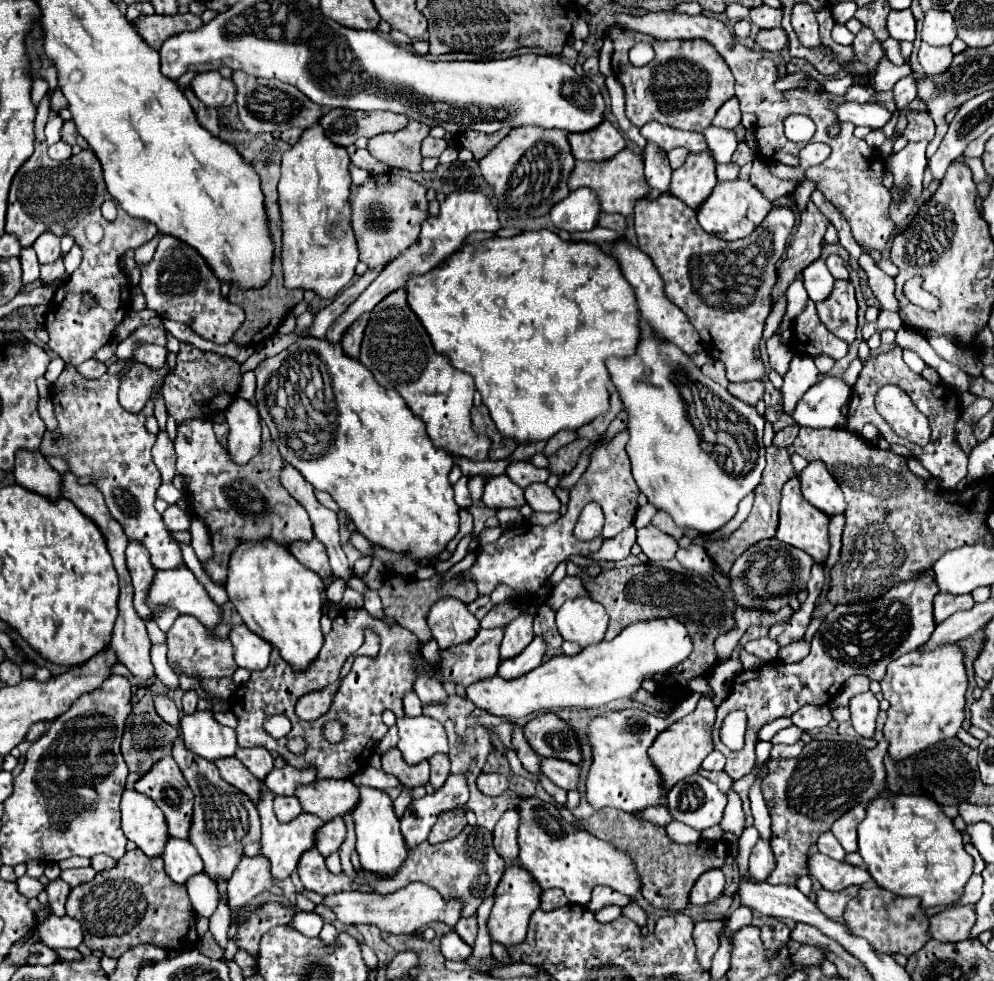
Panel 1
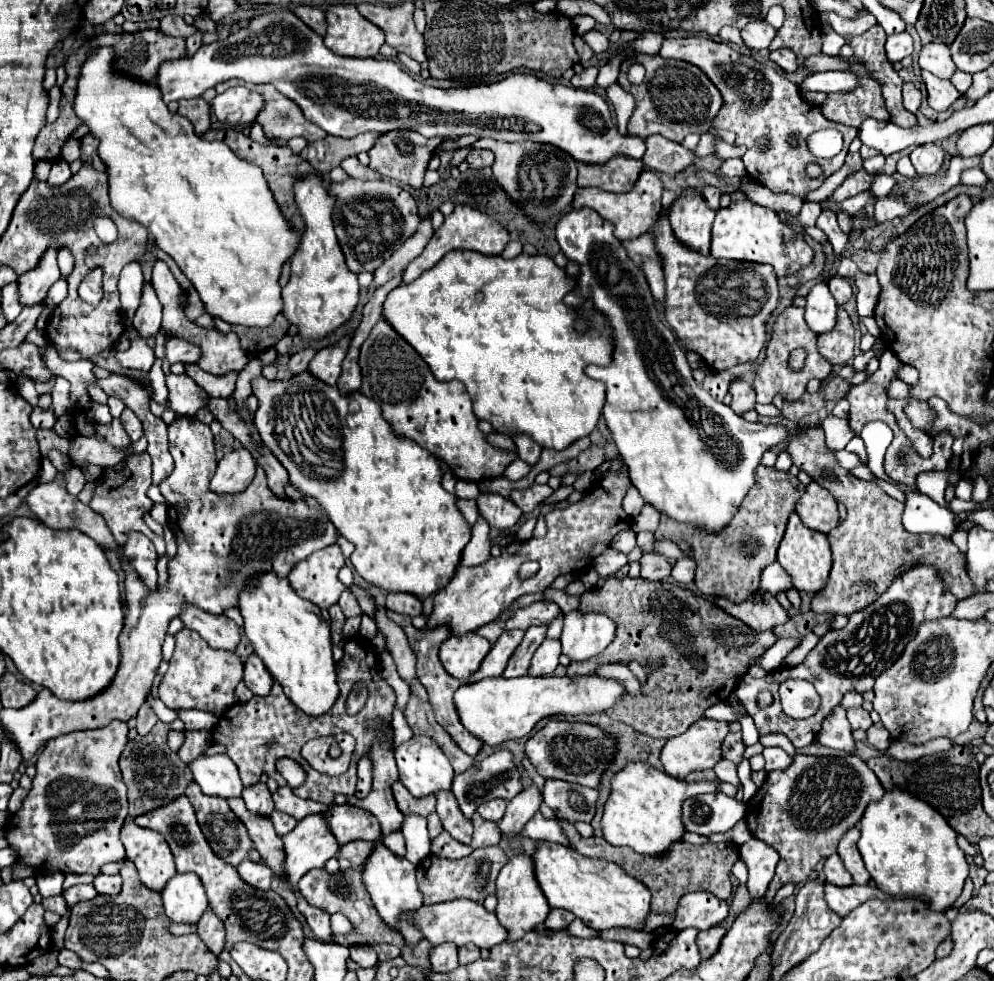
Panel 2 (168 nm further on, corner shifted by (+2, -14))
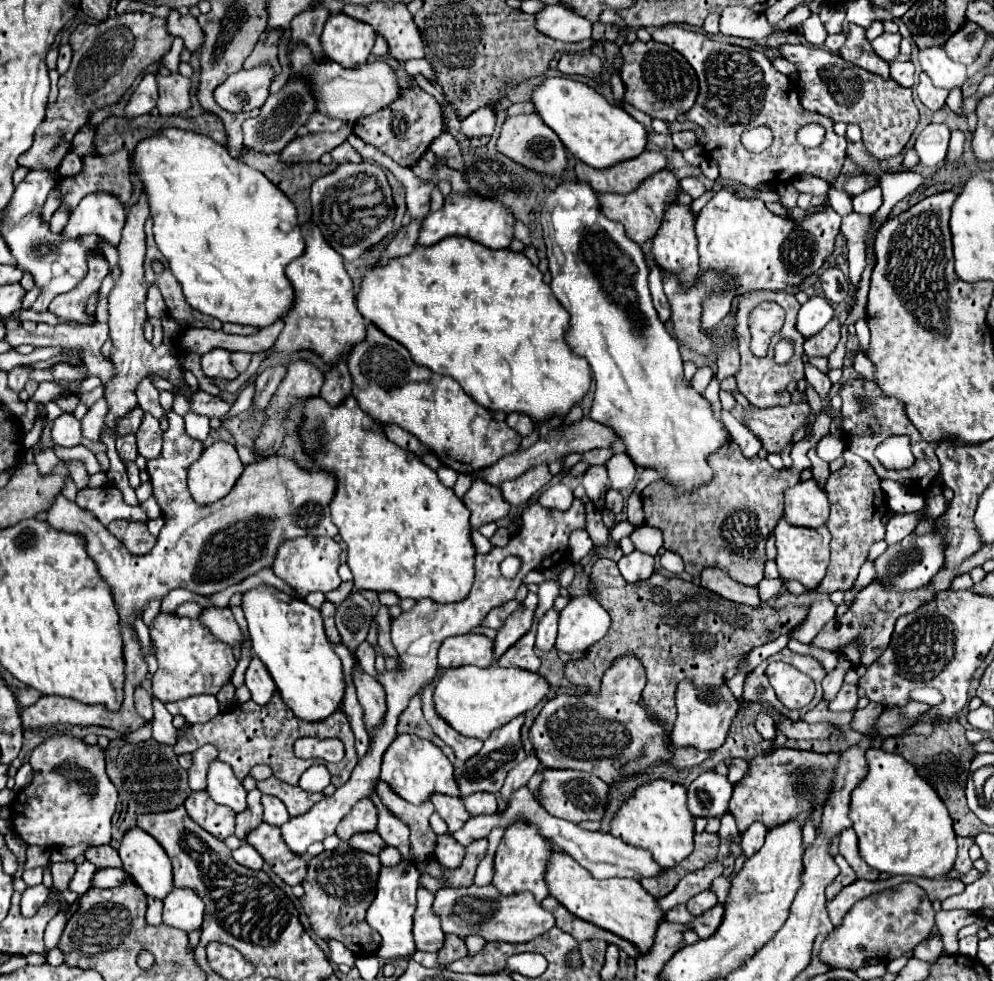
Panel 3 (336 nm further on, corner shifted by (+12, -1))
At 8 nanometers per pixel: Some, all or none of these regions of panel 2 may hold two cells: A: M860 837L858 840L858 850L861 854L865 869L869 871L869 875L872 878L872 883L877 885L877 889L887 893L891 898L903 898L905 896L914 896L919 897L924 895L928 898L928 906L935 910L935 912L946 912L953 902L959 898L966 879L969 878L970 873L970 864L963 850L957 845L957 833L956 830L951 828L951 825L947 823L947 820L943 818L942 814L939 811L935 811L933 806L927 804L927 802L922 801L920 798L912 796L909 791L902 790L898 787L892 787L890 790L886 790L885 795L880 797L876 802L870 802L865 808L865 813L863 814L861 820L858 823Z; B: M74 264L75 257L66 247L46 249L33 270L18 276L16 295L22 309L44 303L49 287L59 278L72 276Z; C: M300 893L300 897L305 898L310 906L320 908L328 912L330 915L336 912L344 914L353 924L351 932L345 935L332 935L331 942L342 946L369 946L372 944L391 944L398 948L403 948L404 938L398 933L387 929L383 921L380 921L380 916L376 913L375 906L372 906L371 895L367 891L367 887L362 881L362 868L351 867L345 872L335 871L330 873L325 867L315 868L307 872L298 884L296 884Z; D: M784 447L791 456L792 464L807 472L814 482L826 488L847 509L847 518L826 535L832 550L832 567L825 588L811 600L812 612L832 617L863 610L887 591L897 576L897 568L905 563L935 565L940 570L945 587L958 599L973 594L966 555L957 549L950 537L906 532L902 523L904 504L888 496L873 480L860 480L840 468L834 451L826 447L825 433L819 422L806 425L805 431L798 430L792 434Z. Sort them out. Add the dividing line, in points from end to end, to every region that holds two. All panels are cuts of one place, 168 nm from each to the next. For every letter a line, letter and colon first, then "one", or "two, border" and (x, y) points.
A: one
B: two, border (60, 247), (57, 250), (57, 266), (62, 276)
C: one
D: one

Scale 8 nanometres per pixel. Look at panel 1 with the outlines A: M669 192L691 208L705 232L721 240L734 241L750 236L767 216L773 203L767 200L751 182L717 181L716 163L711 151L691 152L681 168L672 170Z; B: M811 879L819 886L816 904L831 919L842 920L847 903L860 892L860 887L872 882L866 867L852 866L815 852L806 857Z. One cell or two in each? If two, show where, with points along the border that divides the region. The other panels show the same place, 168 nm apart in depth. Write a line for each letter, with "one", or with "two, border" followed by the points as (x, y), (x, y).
A: two, border (718, 181), (695, 208), (695, 211)
B: two, border (860, 886), (853, 884), (837, 890), (819, 888)

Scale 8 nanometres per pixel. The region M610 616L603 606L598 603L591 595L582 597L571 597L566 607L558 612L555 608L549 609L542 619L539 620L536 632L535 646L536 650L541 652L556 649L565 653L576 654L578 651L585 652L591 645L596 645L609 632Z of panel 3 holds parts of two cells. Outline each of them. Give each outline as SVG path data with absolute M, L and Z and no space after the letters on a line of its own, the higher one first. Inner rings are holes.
M591 595L582 597L571 597L566 607L559 612L558 635L554 648L556 651L576 654L578 651L585 652L591 645L596 645L609 632L610 616L603 606L598 603Z
M551 608L543 615L542 619L539 620L534 646L536 650L547 652L550 651L550 649L554 649L558 635L558 619L558 610Z

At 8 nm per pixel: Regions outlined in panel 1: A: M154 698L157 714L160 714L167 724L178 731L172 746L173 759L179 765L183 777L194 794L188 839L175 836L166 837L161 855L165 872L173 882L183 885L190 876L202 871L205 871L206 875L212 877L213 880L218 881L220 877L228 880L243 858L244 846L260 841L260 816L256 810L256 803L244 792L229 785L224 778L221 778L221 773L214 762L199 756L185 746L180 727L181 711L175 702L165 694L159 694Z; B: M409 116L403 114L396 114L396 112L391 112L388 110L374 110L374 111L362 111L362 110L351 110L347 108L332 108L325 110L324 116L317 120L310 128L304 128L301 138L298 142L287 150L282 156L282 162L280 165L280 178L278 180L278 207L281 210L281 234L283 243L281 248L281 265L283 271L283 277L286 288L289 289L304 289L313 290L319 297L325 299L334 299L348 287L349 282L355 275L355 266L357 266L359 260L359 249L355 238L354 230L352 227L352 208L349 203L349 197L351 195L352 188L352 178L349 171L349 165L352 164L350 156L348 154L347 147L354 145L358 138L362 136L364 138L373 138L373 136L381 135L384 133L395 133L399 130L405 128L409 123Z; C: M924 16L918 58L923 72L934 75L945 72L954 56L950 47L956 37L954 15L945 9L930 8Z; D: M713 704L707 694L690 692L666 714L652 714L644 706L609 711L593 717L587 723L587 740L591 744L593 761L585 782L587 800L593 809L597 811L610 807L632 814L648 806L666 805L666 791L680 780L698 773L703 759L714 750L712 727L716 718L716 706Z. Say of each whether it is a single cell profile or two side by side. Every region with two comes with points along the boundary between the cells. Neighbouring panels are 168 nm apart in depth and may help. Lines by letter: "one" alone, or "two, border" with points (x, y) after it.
A: two, border (187, 839), (201, 858), (204, 870)
B: two, border (320, 120), (320, 125), (325, 133), (335, 143), (346, 147)
C: two, border (922, 41), (924, 40), (933, 45), (949, 46)
D: two, border (700, 695), (695, 707), (661, 731), (647, 749), (648, 758), (665, 791)

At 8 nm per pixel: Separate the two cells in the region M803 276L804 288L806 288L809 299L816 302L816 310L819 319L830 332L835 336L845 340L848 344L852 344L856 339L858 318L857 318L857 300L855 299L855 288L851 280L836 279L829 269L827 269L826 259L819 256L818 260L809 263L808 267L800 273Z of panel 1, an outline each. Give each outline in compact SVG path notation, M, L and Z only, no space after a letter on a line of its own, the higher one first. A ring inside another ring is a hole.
M819 256L818 260L809 263L800 274L803 275L804 288L812 302L822 302L829 297L836 278L827 269L826 259Z
M835 279L829 297L816 302L819 319L835 336L852 344L856 339L858 318L855 288L851 280Z

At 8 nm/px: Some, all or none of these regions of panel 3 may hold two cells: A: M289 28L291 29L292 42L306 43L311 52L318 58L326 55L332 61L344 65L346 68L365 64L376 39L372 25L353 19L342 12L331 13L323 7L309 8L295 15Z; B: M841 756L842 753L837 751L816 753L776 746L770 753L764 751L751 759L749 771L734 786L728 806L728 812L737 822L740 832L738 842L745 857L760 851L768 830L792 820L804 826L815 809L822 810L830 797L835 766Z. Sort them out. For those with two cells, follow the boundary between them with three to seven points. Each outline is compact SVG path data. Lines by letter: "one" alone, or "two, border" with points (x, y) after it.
A: two, border (330, 12), (323, 23), (319, 36), (319, 44), (325, 54)
B: two, border (767, 830), (759, 821), (756, 821), (740, 833)

